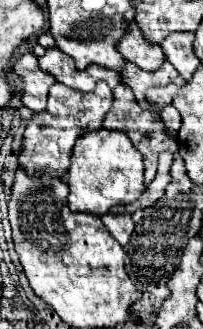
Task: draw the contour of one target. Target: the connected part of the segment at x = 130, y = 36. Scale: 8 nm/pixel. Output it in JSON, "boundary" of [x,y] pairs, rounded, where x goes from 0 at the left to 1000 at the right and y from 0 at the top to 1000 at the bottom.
{"boundary":[[[680,73],[631,79],[631,97],[581,128],[571,146],[621,182],[670,195],[700,213],[778,213],[818,188],[808,152],[778,134],[719,128]]]}

